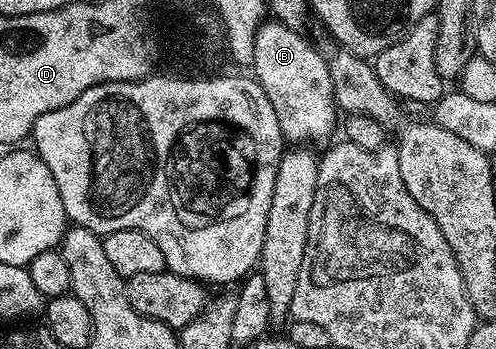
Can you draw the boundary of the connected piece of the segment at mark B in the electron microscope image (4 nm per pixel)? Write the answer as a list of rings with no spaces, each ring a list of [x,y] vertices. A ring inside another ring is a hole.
[[[264,22],[254,39],[253,79],[268,94],[272,110],[280,122],[280,130],[291,145],[306,146],[309,140],[329,141],[340,109],[334,102],[332,74],[327,57],[322,57],[302,32],[277,22]]]

